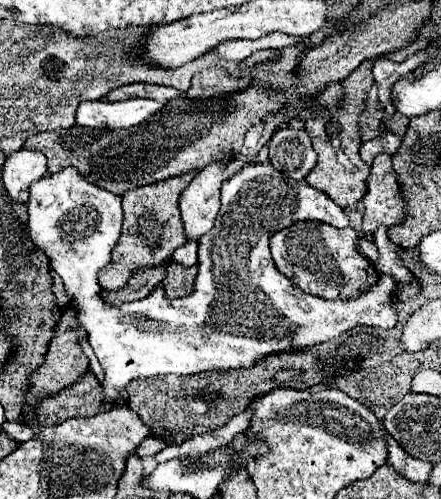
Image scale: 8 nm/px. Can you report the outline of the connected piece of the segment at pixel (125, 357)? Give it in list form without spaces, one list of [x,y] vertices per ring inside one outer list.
[[[247,164],[239,174],[225,180],[221,190],[221,210],[215,218],[215,226],[199,238],[199,274],[197,288],[191,296],[181,300],[169,300],[164,286],[159,283],[139,302],[129,302],[123,306],[107,306],[99,298],[101,286],[97,284],[97,272],[111,260],[111,250],[115,248],[121,226],[123,210],[121,196],[111,194],[95,184],[89,184],[73,166],[61,172],[47,174],[39,178],[29,188],[29,236],[45,250],[51,260],[51,268],[61,276],[71,304],[77,306],[79,322],[89,334],[91,348],[105,370],[105,396],[119,402],[119,392],[127,388],[131,380],[159,376],[159,374],[199,374],[209,370],[233,370],[251,368],[257,360],[269,354],[281,354],[291,350],[303,350],[321,342],[331,342],[355,326],[389,330],[397,324],[397,284],[393,276],[381,276],[375,288],[351,298],[351,300],[323,300],[301,292],[291,280],[287,280],[275,266],[269,252],[269,238],[299,220],[327,222],[337,228],[349,226],[349,218],[343,208],[339,208],[325,192],[311,188],[307,182],[295,182],[275,170],[271,164]]]

